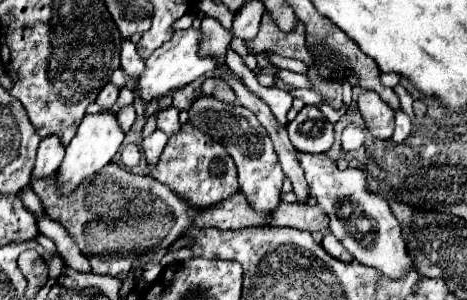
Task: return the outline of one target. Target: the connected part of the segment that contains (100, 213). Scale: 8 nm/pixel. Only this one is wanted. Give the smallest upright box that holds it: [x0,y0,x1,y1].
[30,164,330,280]

